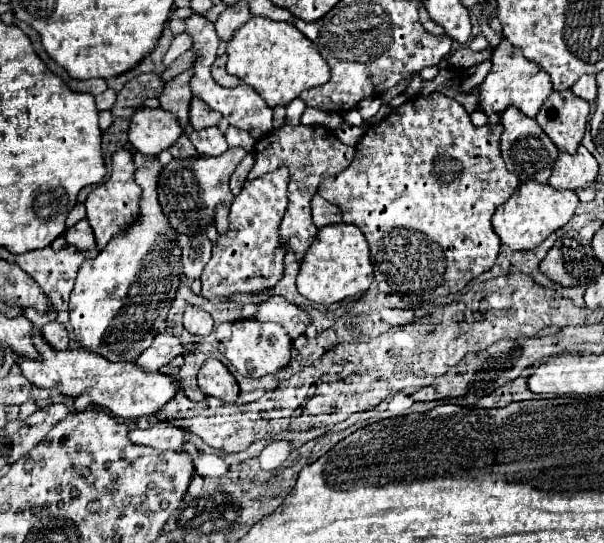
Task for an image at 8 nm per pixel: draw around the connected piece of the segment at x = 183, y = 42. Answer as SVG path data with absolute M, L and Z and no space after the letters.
M178 33L178 35L174 37L174 41L172 41L166 57L164 57L164 65L168 67L174 59L178 59L178 57L180 57L184 51L188 51L190 47L192 47L192 37L188 37L188 33Z

